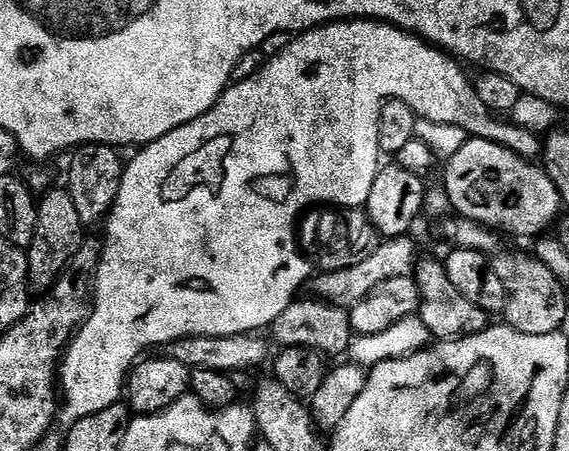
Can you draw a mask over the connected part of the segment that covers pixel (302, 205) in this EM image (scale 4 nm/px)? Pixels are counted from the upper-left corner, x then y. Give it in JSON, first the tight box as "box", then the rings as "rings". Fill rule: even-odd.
{"box":[59,18,541,424],"rings":[[[372,18],[326,22],[324,26],[316,26],[314,30],[298,33],[283,52],[270,57],[261,69],[247,80],[226,86],[217,103],[207,112],[203,112],[203,116],[167,132],[167,136],[159,140],[140,147],[130,162],[128,159],[125,174],[119,184],[119,196],[104,223],[109,235],[104,235],[103,238],[101,263],[97,269],[89,317],[81,323],[80,330],[65,347],[61,359],[59,398],[65,403],[62,406],[60,403],[59,406],[60,421],[62,418],[65,424],[72,424],[95,412],[103,412],[103,408],[118,405],[122,401],[123,391],[129,380],[129,371],[137,365],[142,355],[152,351],[149,350],[152,346],[165,348],[181,338],[252,334],[272,327],[274,320],[298,297],[297,289],[305,281],[306,285],[311,278],[308,260],[297,251],[297,217],[316,202],[329,202],[325,204],[333,208],[361,208],[364,207],[367,196],[371,196],[371,184],[375,184],[375,176],[383,162],[379,148],[379,112],[381,105],[388,98],[403,100],[403,104],[410,106],[418,119],[435,124],[455,124],[455,128],[465,130],[469,138],[491,140],[514,150],[521,158],[536,159],[536,154],[541,150],[540,144],[537,143],[540,142],[538,135],[520,130],[512,124],[505,127],[501,123],[504,121],[489,110],[487,104],[483,104],[483,100],[479,100],[474,83],[461,71],[460,65],[462,66],[462,63],[454,55],[432,46],[418,34],[391,25],[390,22],[378,22]]]}

